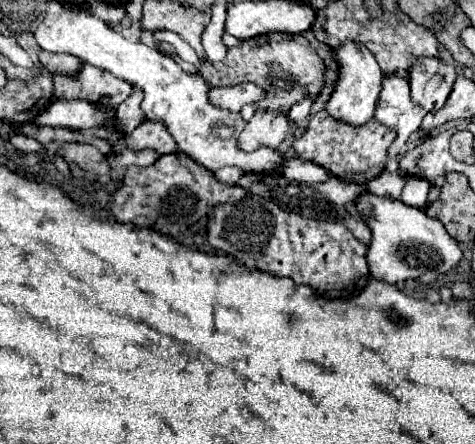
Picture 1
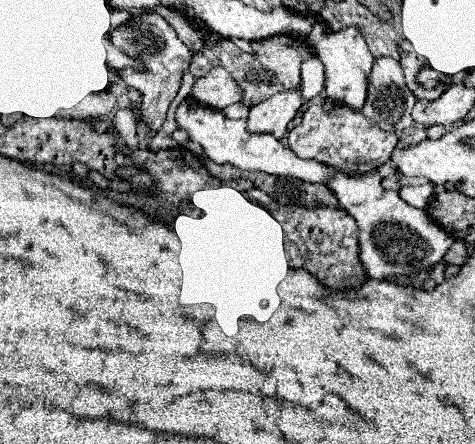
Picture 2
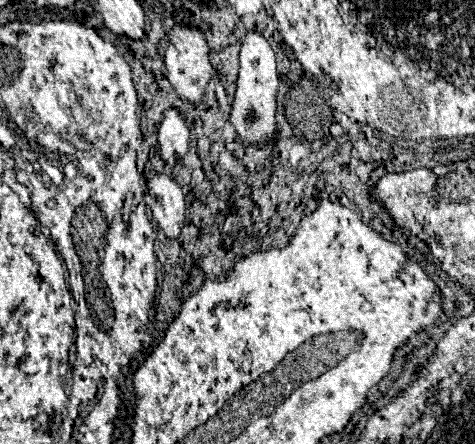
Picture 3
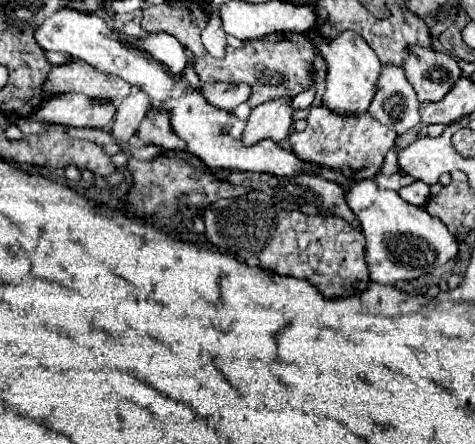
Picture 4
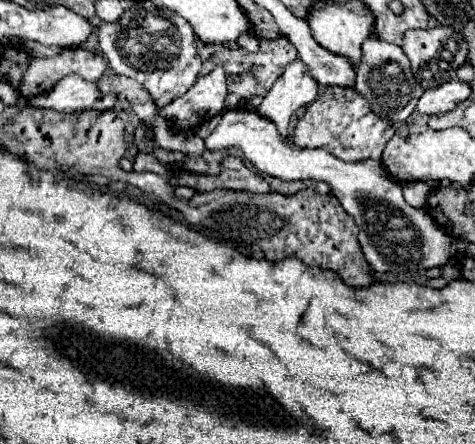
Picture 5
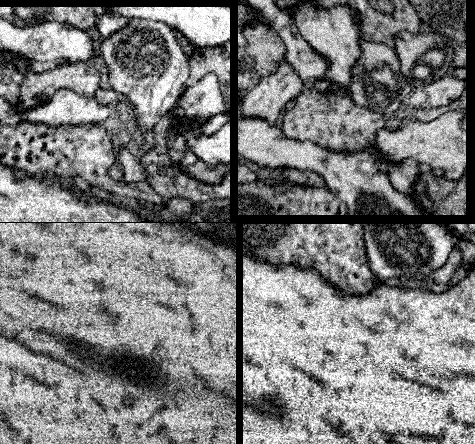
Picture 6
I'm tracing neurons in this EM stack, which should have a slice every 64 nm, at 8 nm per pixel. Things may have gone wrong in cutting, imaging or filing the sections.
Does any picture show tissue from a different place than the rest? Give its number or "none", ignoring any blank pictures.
3

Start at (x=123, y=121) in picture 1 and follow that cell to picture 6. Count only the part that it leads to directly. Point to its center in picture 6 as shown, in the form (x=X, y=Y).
(x=133, y=172)

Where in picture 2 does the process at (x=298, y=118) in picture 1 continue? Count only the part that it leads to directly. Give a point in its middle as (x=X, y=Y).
(x=312, y=73)

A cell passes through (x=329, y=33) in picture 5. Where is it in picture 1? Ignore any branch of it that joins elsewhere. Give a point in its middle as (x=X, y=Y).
(x=360, y=85)

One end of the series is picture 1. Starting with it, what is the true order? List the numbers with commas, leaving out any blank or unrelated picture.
1, 4, 2, 6, 5

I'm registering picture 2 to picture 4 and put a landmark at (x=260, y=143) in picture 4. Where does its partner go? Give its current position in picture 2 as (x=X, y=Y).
(x=258, y=143)

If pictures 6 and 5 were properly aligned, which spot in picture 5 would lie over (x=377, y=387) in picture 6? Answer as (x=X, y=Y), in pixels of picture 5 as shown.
(x=371, y=389)

